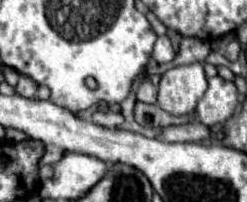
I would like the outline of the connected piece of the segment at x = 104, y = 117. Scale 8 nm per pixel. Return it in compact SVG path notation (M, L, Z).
M96 112L92 116L94 124L100 124L100 126L106 126L106 128L116 128L124 122L124 116L120 112Z

